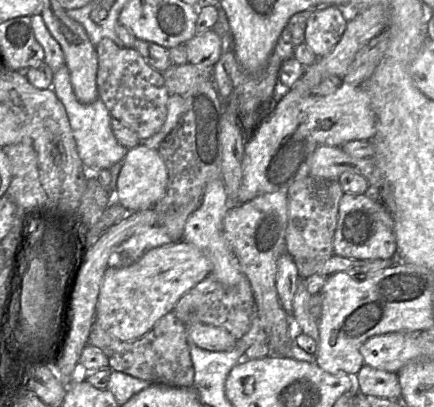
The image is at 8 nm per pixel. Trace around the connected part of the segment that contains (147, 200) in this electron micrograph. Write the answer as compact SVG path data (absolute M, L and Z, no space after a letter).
M139 144L134 148L128 149L122 160L122 168L117 179L114 202L118 202L130 212L149 209L164 197L167 181L167 168L158 150L153 150L144 144Z

